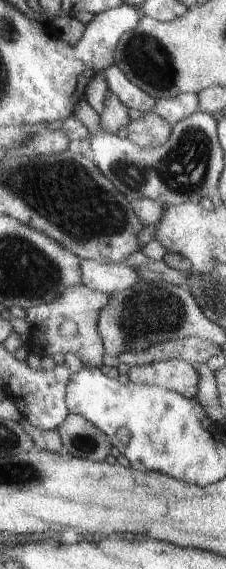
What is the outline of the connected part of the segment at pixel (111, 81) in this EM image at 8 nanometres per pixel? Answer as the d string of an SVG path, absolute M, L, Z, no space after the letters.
M107 66L103 70L103 74L105 74L107 90L113 92L113 96L117 96L117 100L123 104L123 108L139 110L141 114L151 112L153 104L157 102L153 96L149 96L147 92L143 92L141 88L137 88L129 80L125 80L125 76L115 66Z

